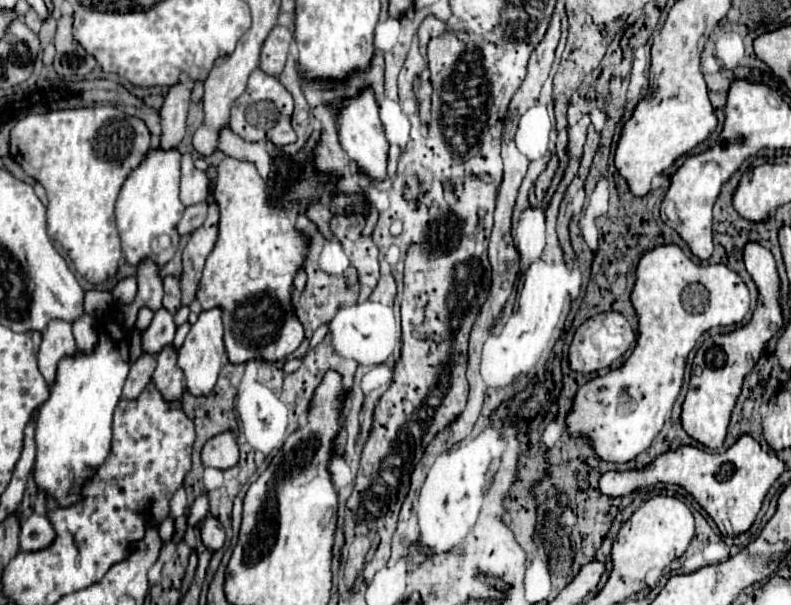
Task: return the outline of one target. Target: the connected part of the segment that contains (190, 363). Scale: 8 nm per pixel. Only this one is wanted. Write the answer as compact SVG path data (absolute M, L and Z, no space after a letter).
M220 307L202 311L198 315L198 321L190 327L190 333L184 339L184 345L178 351L178 367L186 375L186 389L194 395L206 395L216 385L218 373L222 365L226 363L226 347L222 341L224 325L222 325L222 311Z

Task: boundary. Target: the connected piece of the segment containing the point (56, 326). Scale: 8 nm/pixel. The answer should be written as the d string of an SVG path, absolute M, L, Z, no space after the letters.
M52 319L46 325L46 329L42 331L42 345L40 345L40 353L38 353L40 373L44 375L46 383L54 381L56 363L64 355L72 355L72 353L76 353L72 325L62 319Z

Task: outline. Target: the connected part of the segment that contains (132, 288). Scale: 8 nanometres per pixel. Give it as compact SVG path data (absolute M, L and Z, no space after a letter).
M124 277L118 281L118 285L112 289L114 299L118 299L118 303L132 303L134 295L136 295L136 279L134 277Z

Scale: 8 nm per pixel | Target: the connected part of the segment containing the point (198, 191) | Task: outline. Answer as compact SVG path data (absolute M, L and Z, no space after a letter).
M184 153L182 157L182 181L180 181L180 201L184 207L206 201L208 197L208 177L204 171L194 167L192 153Z

